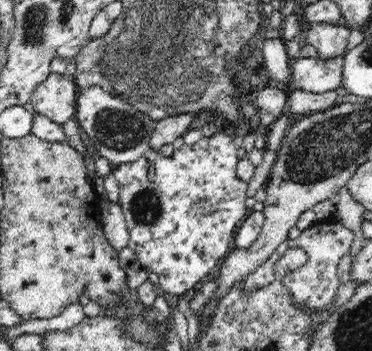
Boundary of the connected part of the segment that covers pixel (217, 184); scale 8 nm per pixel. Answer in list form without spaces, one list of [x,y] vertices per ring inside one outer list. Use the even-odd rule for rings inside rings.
[[[239,131],[235,135],[217,132],[210,137],[203,137],[193,145],[184,144],[181,148],[175,149],[171,156],[164,156],[159,151],[153,149],[147,150],[143,156],[130,163],[119,163],[113,167],[113,173],[117,182],[119,183],[119,204],[121,210],[125,215],[125,223],[127,223],[127,230],[129,231],[128,247],[135,252],[141,266],[149,268],[151,272],[155,272],[158,276],[162,290],[167,296],[174,295],[182,296],[191,288],[195,288],[197,282],[201,282],[207,274],[211,274],[213,268],[219,266],[219,262],[223,260],[223,256],[227,255],[229,248],[231,248],[231,240],[233,240],[238,227],[242,224],[249,213],[249,208],[245,206],[247,200],[248,184],[239,180],[236,175],[236,166],[240,159],[237,157],[237,150],[242,147],[243,139],[242,133]]]

